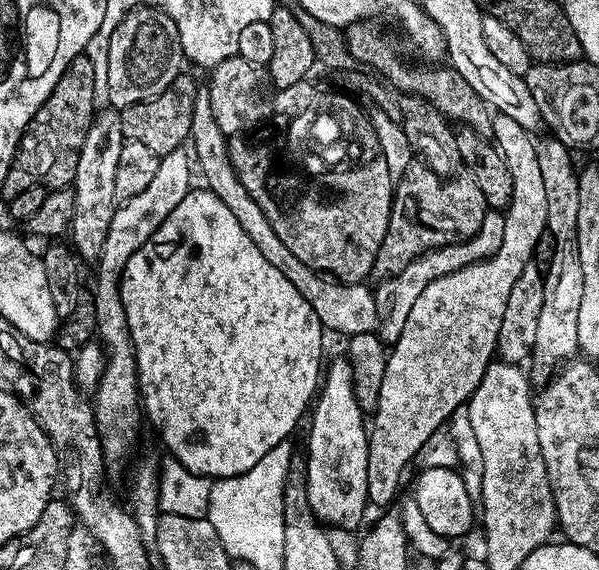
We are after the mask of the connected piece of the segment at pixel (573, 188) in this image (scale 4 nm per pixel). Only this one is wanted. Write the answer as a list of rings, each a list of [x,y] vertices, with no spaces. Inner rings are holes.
[[[544,135],[544,140],[541,138],[535,140],[535,149],[537,150],[537,166],[541,166],[541,178],[545,181],[545,210],[547,211],[547,232],[549,236],[555,239],[555,253],[551,256],[551,265],[546,265],[543,281],[545,282],[545,302],[541,305],[541,318],[537,318],[537,342],[535,343],[535,351],[533,353],[533,361],[535,360],[535,376],[534,379],[539,382],[546,381],[552,375],[553,370],[568,363],[579,352],[577,346],[577,310],[581,303],[581,289],[583,288],[583,280],[581,278],[581,258],[577,256],[577,186],[579,185],[579,172],[575,164],[571,161],[573,156],[572,149],[566,148],[563,143],[556,140],[554,136]]]

